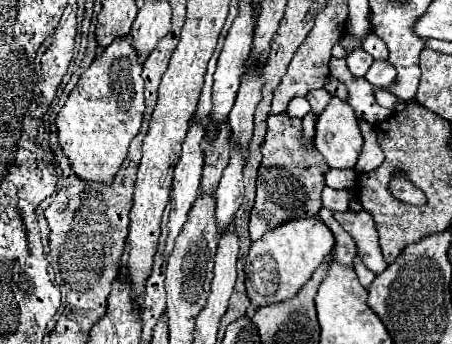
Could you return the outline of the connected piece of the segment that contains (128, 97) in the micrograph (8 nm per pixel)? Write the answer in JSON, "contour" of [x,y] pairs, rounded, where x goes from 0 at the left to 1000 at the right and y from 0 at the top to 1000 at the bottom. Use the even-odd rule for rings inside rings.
{"contour":[[[268,102],[250,113],[241,137],[232,137],[210,177],[197,189],[197,201],[175,224],[175,241],[166,259],[153,270],[144,305],[135,311],[122,358],[131,381],[131,416],[144,439],[144,451],[157,462],[162,497],[188,520],[188,526],[223,526],[223,532],[246,532],[250,509],[259,503],[259,485],[272,474],[290,404],[303,392],[312,369],[312,340],[316,340],[316,259],[321,235],[312,224],[316,189],[308,177],[308,160],[294,137],[294,119],[285,102]]]}

